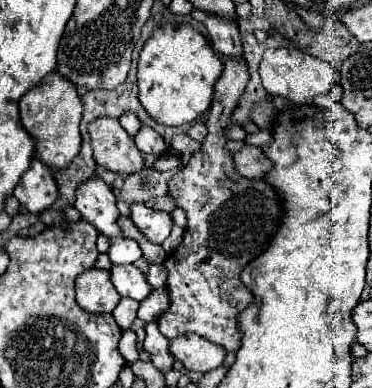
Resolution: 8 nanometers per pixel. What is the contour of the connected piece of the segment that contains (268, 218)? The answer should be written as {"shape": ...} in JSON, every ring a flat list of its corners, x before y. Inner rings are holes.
{"shape":[[224,60,224,72,214,86,206,122,208,134,202,148,192,154,190,162,178,170,168,184,176,204,186,210,188,228,184,232,184,242,166,258,166,286,172,302,158,318,160,332,170,340,178,338,178,334,194,332,210,342,222,344,228,352,240,348,238,314,252,304,252,294,240,282,240,272,268,248,284,214,278,190,266,180,240,178,232,154,226,150,226,130,248,80,250,74,246,62]]}

